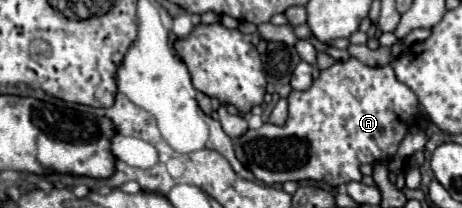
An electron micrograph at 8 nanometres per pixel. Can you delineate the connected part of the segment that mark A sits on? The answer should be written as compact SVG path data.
M350 58L348 62L334 62L330 68L322 70L308 90L292 90L288 104L290 116L284 126L264 122L258 130L246 130L234 140L236 158L264 184L316 180L342 186L352 180L362 180L360 164L374 164L392 158L410 126L418 120L418 98L396 78L394 70L390 66L366 66L356 58Z

